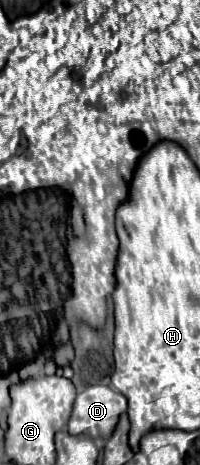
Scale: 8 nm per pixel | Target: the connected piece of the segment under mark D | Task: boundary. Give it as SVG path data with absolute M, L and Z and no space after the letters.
M89 386L75 398L69 420L69 434L89 434L91 438L107 440L119 416L127 410L127 398L109 386Z

